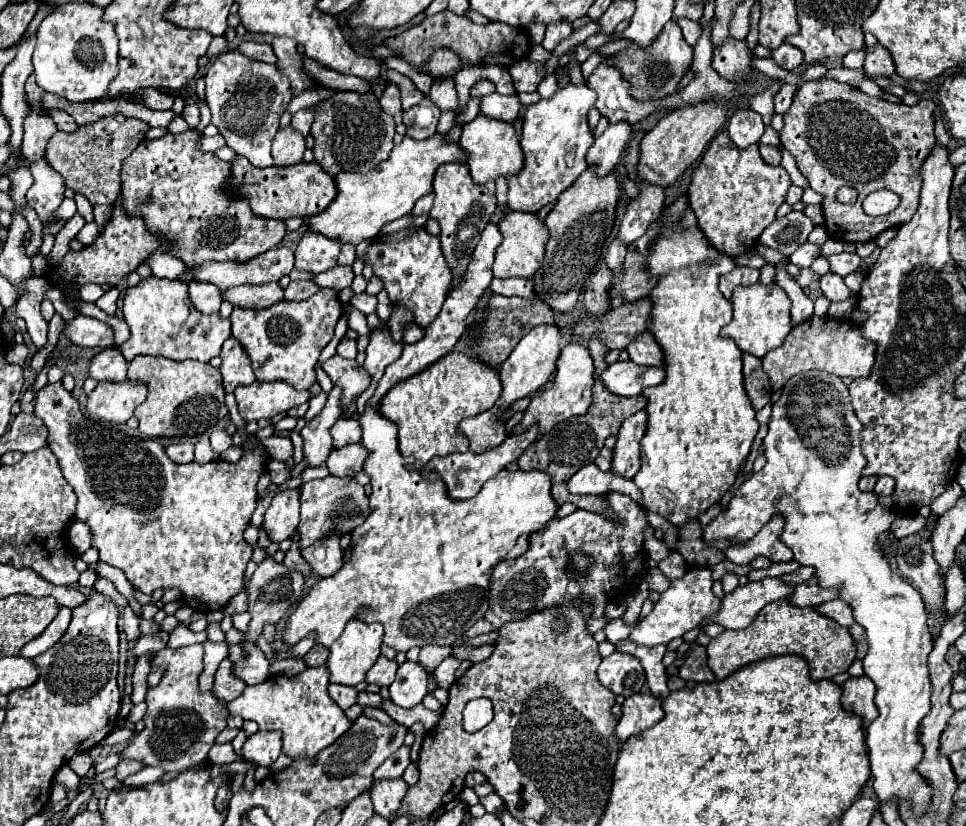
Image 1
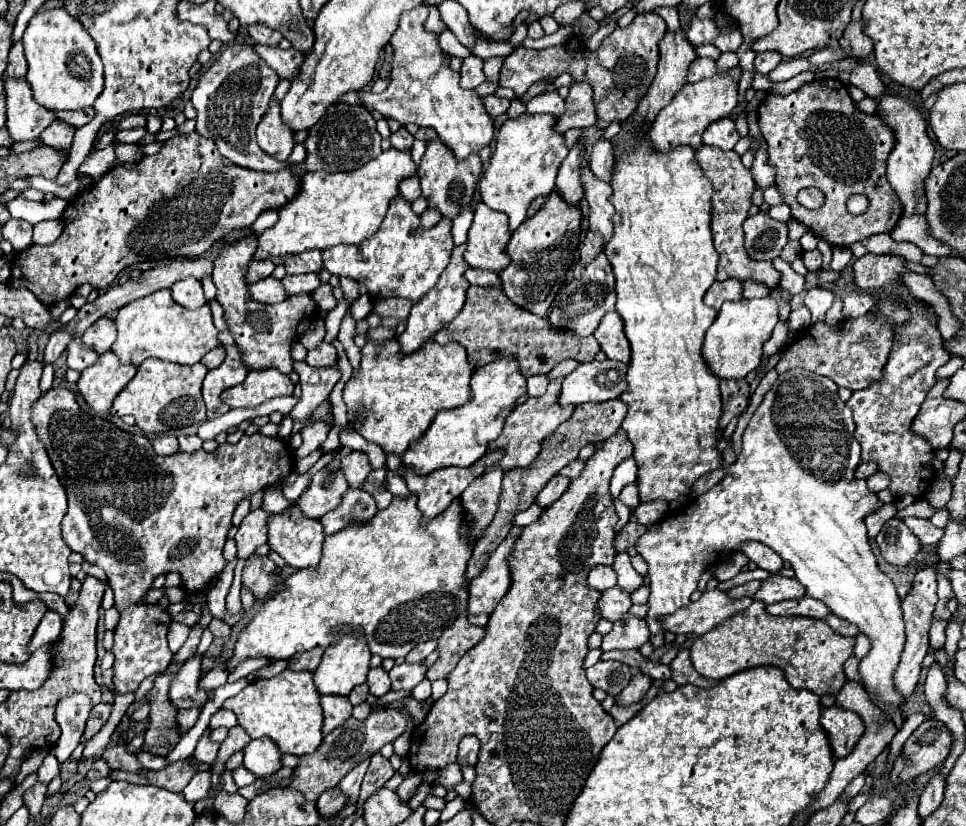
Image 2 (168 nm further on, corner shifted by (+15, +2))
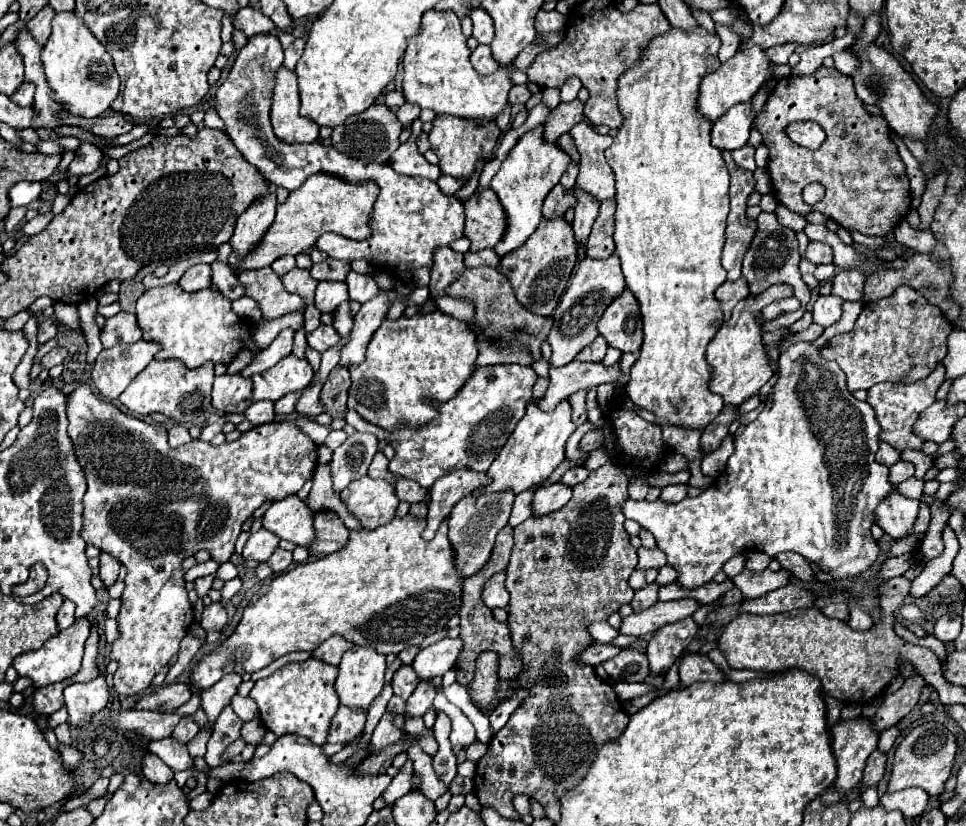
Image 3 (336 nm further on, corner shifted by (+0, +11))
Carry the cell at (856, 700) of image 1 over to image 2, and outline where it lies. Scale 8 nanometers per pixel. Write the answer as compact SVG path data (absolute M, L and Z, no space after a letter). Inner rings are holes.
M831 705L823 709L821 725L829 735L835 759L845 757L865 731L863 719L857 713L843 709L839 705Z

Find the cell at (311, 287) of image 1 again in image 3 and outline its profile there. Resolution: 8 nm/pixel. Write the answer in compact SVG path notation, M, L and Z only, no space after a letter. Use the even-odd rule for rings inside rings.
M326 258L320 264L314 264L310 268L310 276L316 280L336 280L336 282L344 282L346 276L350 272L350 262L346 260L334 260L334 258Z

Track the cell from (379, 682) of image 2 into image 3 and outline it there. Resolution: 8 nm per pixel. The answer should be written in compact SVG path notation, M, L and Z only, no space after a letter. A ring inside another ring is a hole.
M400 666L400 670L396 670L394 678L392 678L392 686L394 686L394 694L408 700L410 694L416 690L420 678L416 676L412 666Z

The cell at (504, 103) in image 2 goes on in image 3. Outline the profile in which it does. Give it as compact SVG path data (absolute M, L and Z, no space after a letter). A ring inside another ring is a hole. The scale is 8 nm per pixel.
M522 84L522 86L514 86L514 88L510 90L508 102L510 102L510 104L526 104L528 98L530 98L530 90Z

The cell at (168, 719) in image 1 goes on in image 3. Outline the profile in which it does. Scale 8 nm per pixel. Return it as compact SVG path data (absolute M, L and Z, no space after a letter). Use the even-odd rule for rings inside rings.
M212 602L210 606L204 608L200 618L200 626L204 630L222 630L224 624L226 624L226 610L220 602Z

